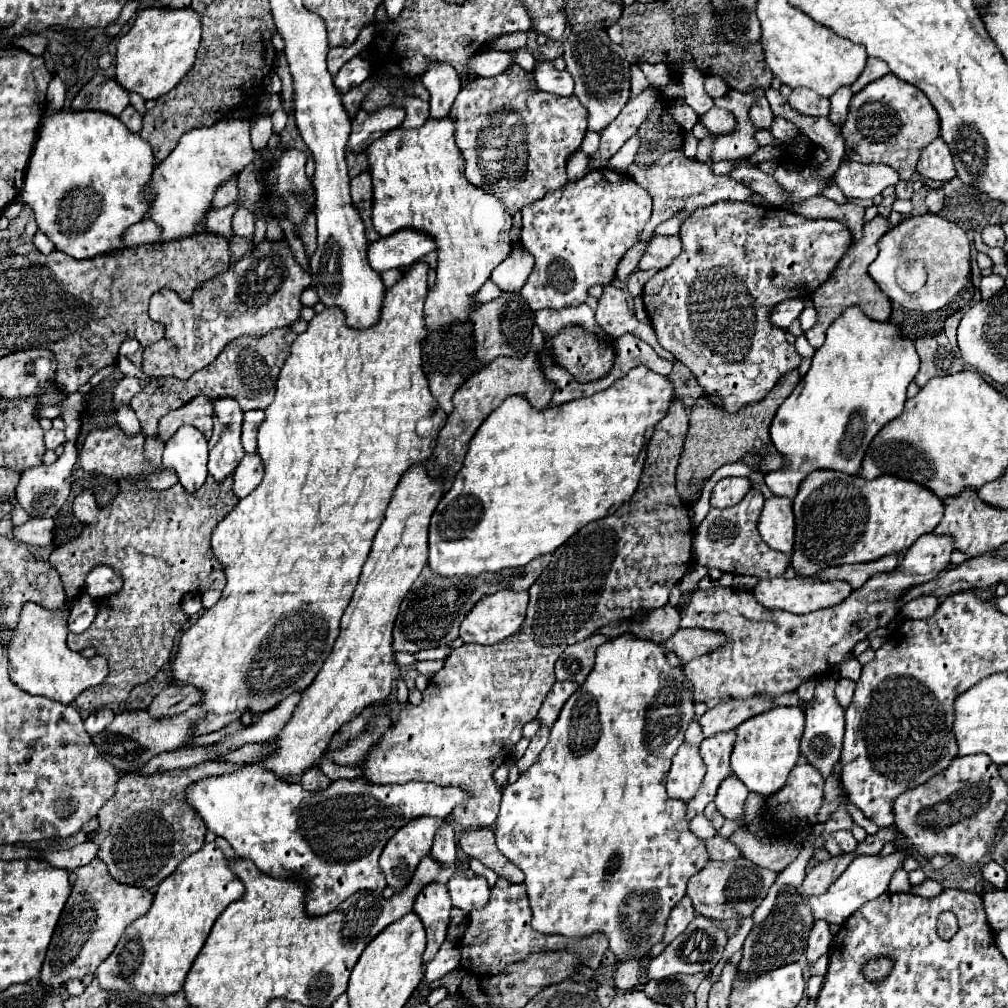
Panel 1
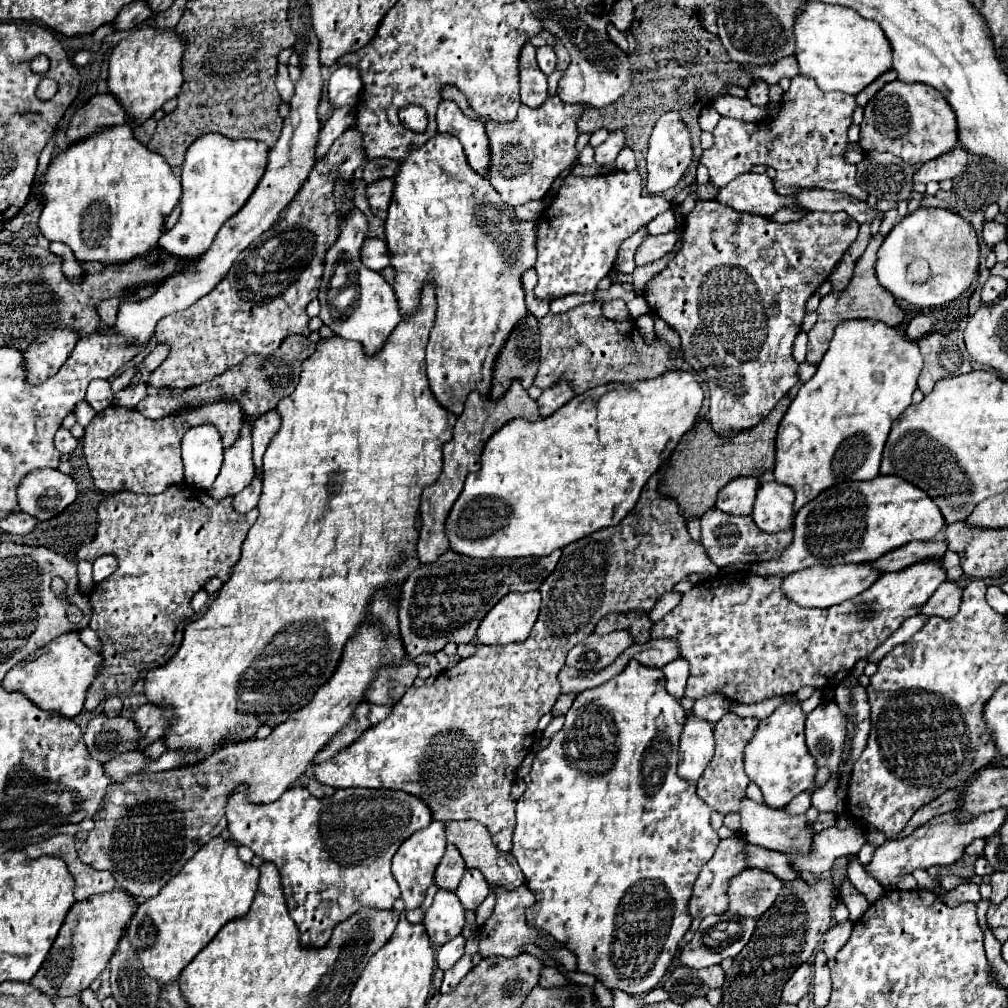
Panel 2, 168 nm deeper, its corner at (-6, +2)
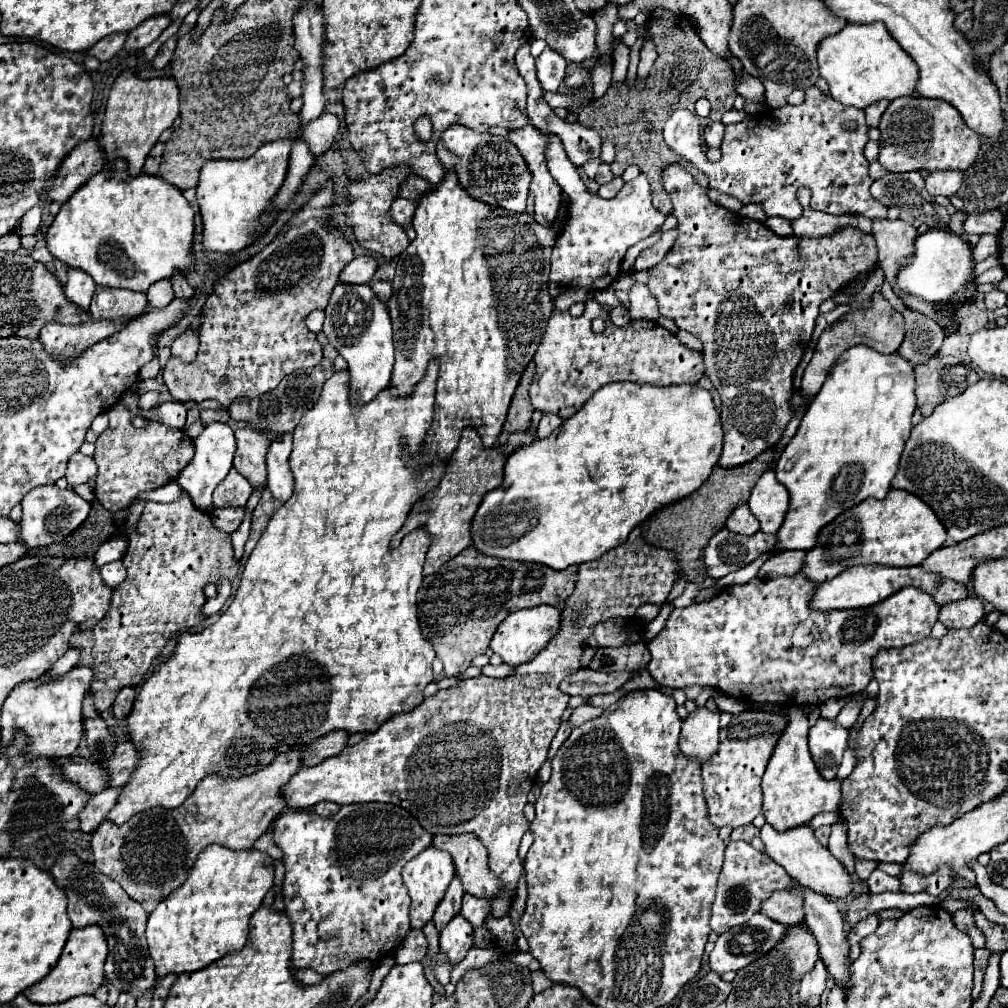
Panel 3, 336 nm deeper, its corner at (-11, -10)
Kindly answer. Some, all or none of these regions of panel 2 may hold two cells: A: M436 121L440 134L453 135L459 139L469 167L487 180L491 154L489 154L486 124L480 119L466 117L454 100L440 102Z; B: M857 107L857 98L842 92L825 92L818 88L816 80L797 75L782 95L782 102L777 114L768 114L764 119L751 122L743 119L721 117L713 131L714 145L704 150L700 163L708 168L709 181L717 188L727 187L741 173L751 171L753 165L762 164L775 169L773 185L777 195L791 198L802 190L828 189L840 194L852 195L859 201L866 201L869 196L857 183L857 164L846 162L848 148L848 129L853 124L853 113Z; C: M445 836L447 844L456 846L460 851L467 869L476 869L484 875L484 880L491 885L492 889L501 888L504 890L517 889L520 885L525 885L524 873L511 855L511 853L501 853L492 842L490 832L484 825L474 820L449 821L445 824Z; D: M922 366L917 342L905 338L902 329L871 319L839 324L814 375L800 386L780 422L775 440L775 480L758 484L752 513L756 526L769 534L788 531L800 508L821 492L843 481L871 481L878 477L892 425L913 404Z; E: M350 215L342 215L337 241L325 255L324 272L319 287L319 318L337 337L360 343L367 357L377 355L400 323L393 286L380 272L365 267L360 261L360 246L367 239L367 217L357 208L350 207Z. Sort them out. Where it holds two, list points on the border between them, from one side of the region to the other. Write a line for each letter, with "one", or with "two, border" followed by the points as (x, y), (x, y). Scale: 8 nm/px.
A: one
B: one
C: one
D: two, border (775, 480), (787, 484), (793, 490), (792, 509), (795, 513)
E: one

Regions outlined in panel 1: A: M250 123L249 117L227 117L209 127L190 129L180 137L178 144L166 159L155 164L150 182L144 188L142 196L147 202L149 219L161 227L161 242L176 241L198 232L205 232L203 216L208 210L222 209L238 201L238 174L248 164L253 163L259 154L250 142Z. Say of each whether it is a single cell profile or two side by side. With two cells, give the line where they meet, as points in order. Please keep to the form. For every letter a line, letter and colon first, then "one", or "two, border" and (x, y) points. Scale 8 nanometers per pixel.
A: two, border (237, 174), (231, 175), (215, 189), (210, 202), (211, 208)

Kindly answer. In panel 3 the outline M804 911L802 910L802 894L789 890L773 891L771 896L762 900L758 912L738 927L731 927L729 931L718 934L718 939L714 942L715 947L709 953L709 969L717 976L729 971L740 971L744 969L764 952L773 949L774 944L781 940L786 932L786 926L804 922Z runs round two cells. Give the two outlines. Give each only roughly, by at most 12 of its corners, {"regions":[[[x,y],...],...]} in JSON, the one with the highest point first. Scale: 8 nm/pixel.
{"regions":[[[773,891],[758,913],[785,926],[804,922],[802,894]],[[757,912],[718,934],[709,953],[717,976],[773,949],[785,925]]]}

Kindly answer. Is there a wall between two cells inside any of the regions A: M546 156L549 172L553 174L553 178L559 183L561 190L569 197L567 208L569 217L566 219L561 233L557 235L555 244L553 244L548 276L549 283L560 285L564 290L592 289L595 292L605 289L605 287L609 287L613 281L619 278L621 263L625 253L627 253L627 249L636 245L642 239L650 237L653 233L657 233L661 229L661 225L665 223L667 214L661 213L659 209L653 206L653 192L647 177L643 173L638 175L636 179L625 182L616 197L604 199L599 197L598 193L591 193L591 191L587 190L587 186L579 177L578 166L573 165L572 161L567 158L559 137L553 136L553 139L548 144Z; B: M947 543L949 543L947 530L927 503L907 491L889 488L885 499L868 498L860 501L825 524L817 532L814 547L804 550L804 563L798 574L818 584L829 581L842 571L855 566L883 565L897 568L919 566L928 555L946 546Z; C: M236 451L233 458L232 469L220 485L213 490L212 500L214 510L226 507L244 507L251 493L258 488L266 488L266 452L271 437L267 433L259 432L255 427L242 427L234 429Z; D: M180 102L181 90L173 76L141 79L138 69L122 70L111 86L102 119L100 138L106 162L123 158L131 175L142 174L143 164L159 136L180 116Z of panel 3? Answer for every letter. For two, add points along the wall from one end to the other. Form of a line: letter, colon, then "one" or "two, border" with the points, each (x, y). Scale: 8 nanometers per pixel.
A: one
B: one
C: two, border (232, 468), (236, 468), (252, 484), (254, 489)
D: one

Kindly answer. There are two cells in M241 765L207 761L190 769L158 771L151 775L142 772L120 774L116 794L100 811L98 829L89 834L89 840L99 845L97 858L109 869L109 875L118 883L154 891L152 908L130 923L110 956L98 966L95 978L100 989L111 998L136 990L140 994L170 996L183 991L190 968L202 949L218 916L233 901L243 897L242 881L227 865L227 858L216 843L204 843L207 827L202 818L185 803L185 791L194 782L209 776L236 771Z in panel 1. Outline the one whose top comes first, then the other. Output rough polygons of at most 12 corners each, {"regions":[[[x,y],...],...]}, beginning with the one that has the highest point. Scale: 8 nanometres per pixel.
{"regions":[[[240,766],[120,774],[88,836],[154,891],[205,845],[186,788]],[[216,843],[154,890],[95,978],[111,998],[183,991],[243,897]]]}

